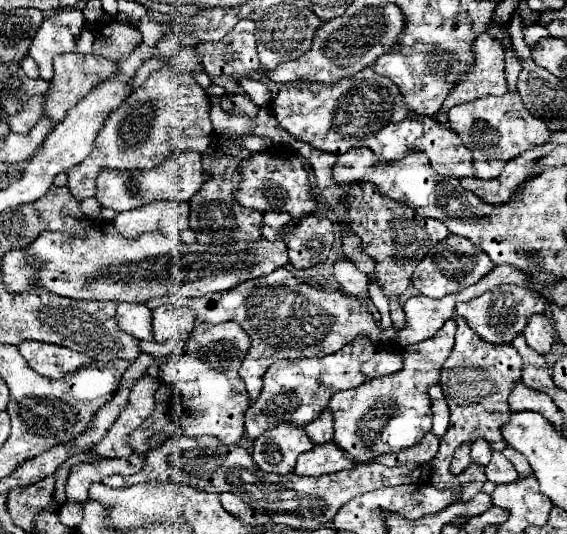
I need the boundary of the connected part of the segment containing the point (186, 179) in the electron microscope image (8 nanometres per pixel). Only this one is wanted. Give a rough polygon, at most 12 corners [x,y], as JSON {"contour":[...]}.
{"contour":[[200,153],[148,171],[102,169],[96,201],[114,211],[188,201],[206,181]]}

